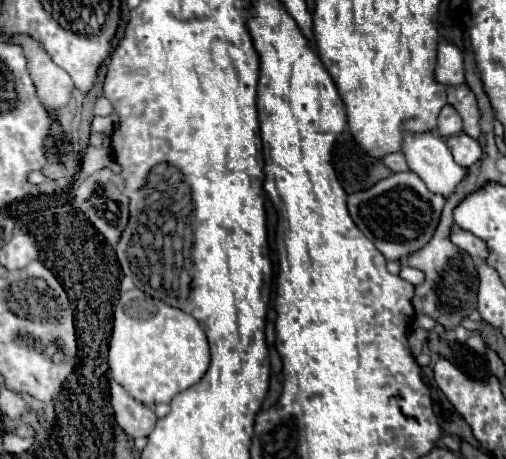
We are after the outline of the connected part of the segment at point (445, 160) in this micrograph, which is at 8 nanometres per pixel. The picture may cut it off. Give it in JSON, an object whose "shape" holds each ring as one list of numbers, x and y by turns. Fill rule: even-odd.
{"shape":[[423,132,423,134,405,134,403,138,403,154,407,158,409,168,427,184,427,188,435,194,441,194,445,198,451,198,455,194,455,188,469,176,469,168,463,168,455,164,445,138,435,132]]}

